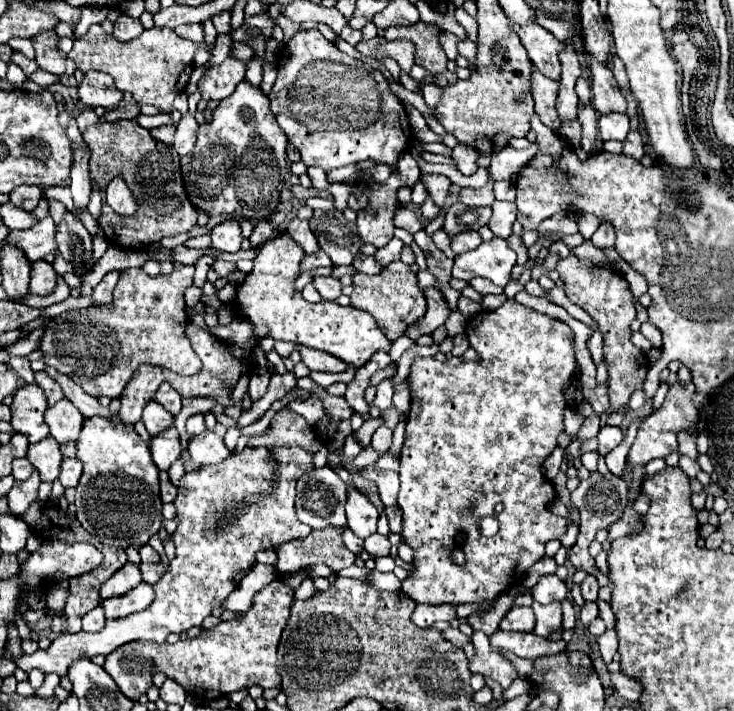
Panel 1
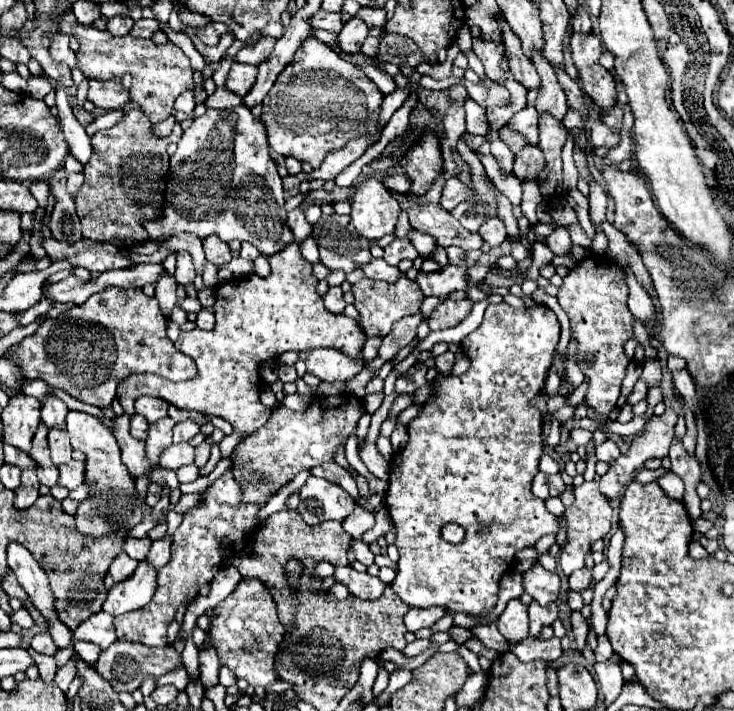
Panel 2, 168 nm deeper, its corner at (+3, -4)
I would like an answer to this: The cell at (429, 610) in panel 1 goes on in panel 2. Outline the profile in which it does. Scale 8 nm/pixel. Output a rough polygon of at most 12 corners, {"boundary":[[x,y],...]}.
{"boundary":[[444,607],[410,609],[404,617],[408,631],[432,627],[446,615]]}

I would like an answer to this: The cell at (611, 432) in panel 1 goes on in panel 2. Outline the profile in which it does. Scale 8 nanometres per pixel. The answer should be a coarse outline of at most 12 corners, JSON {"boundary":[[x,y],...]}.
{"boundary":[[606,439],[596,447],[598,461],[612,463],[620,455],[618,445]]}

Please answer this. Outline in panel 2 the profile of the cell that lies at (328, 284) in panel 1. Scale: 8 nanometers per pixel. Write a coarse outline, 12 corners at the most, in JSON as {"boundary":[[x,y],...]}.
{"boundary":[[330,287],[324,307],[330,313],[344,313],[346,301],[340,287]]}

